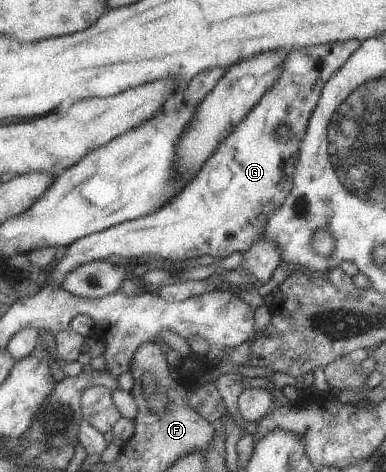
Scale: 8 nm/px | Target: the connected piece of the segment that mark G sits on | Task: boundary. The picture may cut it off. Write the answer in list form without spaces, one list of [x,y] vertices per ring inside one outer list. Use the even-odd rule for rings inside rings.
[[[347,40],[318,46],[292,48],[283,60],[281,71],[273,87],[266,91],[261,99],[247,112],[247,115],[230,131],[230,134],[217,146],[217,149],[206,159],[193,179],[185,184],[166,204],[153,213],[139,216],[131,221],[121,222],[70,243],[65,253],[54,267],[47,267],[41,278],[42,283],[59,286],[61,280],[74,267],[91,260],[104,260],[109,255],[115,257],[141,257],[151,255],[173,262],[195,259],[201,255],[224,258],[230,253],[245,253],[251,244],[262,235],[271,212],[277,209],[290,192],[297,152],[301,140],[305,137],[306,127],[311,112],[317,105],[325,82],[337,71],[338,67],[351,55],[358,46],[358,41]],[[285,124],[293,134],[288,142],[273,137],[275,126]]]

